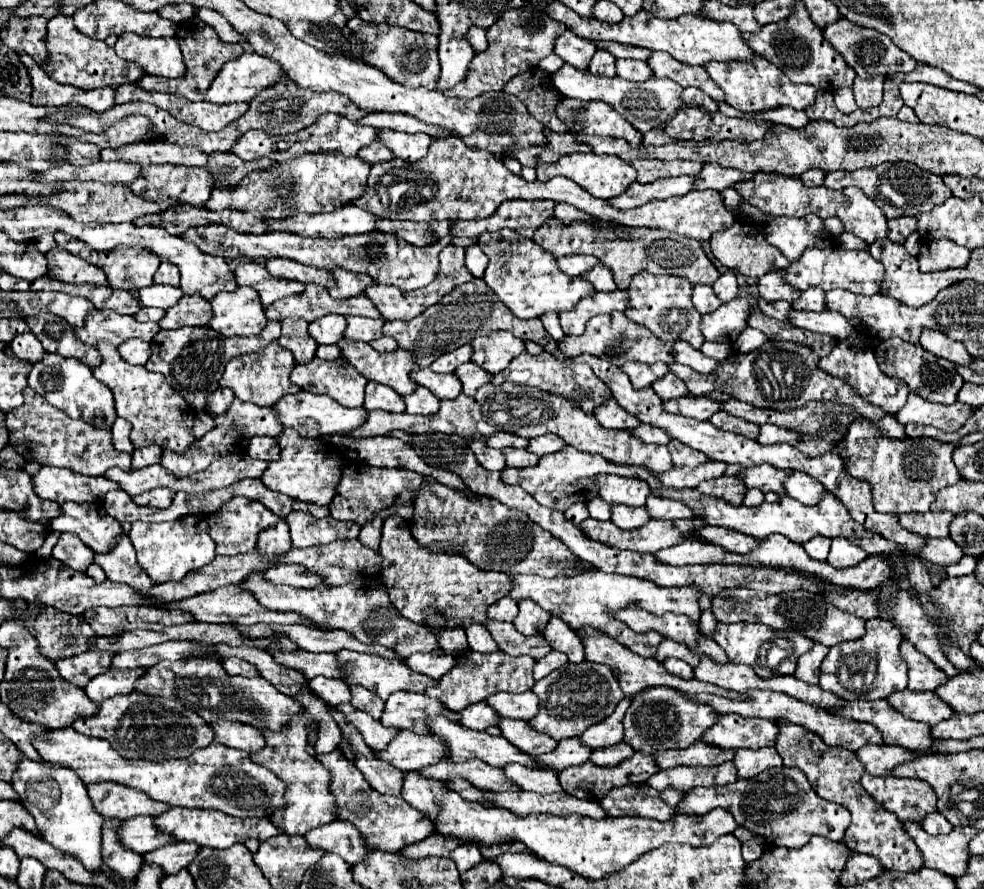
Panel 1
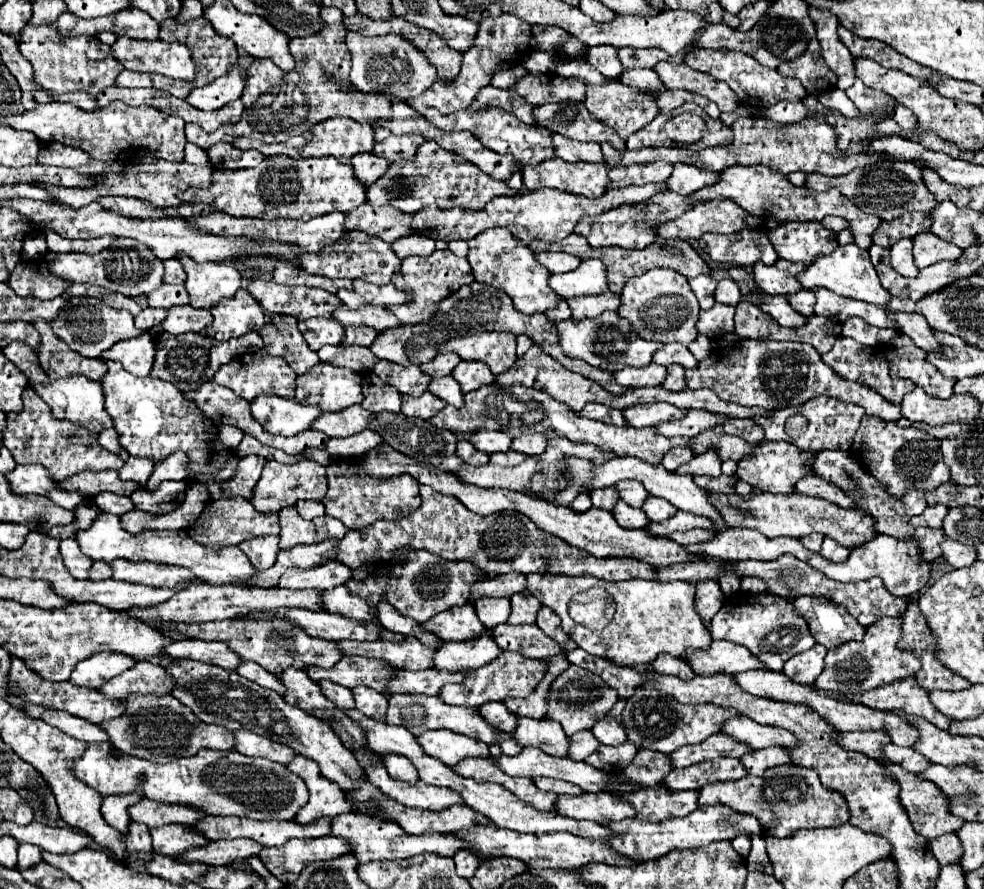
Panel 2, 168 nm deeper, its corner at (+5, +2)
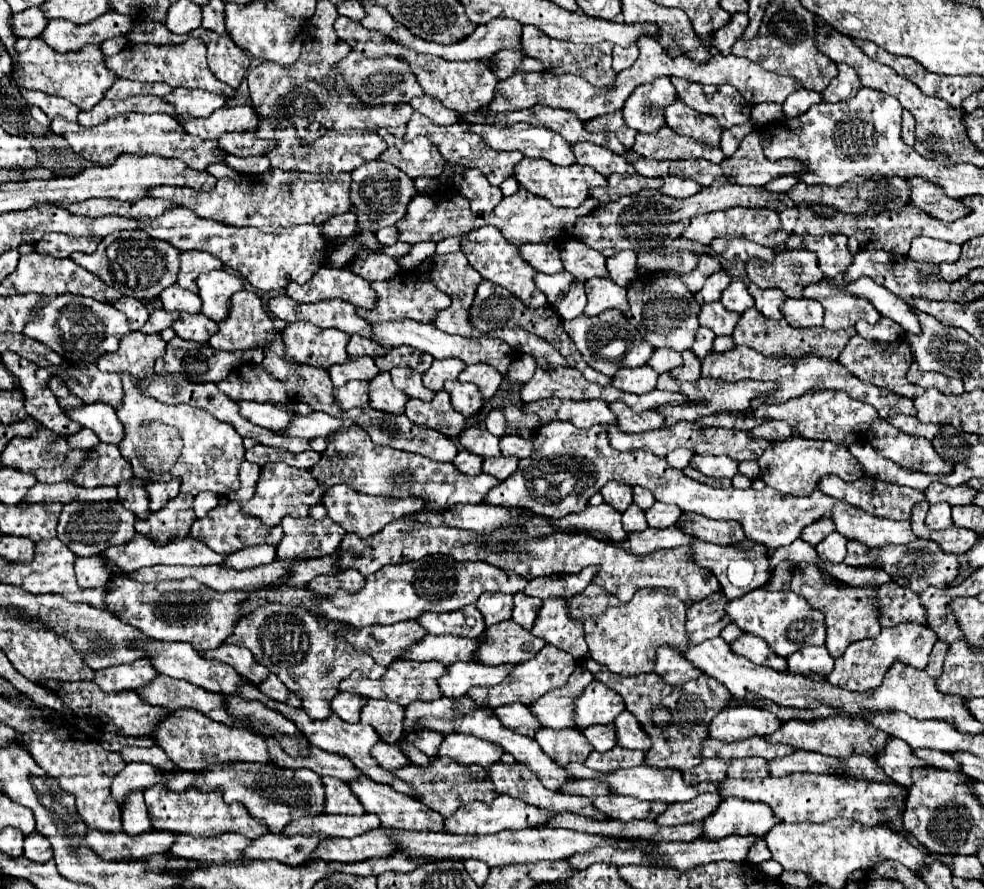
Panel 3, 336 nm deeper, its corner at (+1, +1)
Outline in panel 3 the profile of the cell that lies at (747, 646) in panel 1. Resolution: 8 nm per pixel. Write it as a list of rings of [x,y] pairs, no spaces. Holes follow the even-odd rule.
[[[764,587],[746,593],[740,599],[730,601],[726,613],[734,619],[734,623],[744,631],[766,639],[766,643],[782,657],[792,655],[800,647],[806,645],[824,645],[826,641],[826,625],[822,611],[808,605],[808,601],[788,589],[784,591],[768,591]]]

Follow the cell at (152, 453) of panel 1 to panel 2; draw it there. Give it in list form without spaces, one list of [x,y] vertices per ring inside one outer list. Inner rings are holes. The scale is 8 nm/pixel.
[[[128,458],[128,462],[124,464],[124,468],[120,470],[120,478],[124,480],[134,480],[140,486],[146,486],[146,480],[150,478],[154,470],[154,464],[150,458]]]

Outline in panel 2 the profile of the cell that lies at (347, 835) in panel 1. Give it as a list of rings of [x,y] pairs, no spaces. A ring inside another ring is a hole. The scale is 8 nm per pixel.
[[[348,812],[332,818],[330,834],[344,838],[348,846],[352,846],[352,854],[358,858],[358,862],[370,862],[370,860],[398,860],[398,858],[410,858],[424,852],[434,852],[442,856],[454,856],[456,850],[464,848],[464,842],[458,838],[452,838],[450,834],[438,834],[438,832],[424,832],[420,836],[406,834],[396,826],[394,822],[380,822],[368,814]]]

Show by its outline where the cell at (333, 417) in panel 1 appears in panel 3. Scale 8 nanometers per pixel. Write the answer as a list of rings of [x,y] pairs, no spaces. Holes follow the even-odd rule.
[[[244,401],[238,403],[240,407],[240,415],[244,415],[244,419],[248,419],[250,423],[270,429],[270,431],[282,431],[288,427],[288,423],[292,421],[292,413],[274,407],[270,403],[252,403],[252,401]]]

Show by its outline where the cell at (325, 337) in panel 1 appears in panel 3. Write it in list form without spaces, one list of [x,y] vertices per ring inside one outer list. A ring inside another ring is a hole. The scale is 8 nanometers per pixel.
[[[288,323],[282,331],[284,357],[290,363],[328,369],[348,359],[346,345],[350,335],[336,329],[320,329],[312,323]]]

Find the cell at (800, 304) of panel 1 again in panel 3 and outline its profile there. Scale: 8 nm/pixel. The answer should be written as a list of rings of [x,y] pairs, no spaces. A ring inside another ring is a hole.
[[[786,299],[780,311],[788,321],[788,325],[802,329],[822,325],[822,317],[824,317],[822,305],[812,299]]]

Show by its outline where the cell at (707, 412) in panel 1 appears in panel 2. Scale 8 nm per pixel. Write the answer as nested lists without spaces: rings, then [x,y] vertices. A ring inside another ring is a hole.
[[[656,402],[656,404],[636,404],[630,408],[624,408],[624,418],[630,426],[634,428],[646,428],[646,426],[656,426],[658,422],[670,422],[670,420],[680,420],[684,418],[686,410],[680,410],[672,404],[666,402]]]

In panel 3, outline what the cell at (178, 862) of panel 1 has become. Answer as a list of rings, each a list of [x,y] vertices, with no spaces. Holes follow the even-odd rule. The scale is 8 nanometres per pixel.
[[[266,833],[260,839],[252,841],[252,845],[244,851],[248,859],[264,859],[264,861],[280,861],[290,867],[304,865],[304,859],[312,853],[312,847],[320,843],[320,839],[332,839],[330,835],[274,835]]]

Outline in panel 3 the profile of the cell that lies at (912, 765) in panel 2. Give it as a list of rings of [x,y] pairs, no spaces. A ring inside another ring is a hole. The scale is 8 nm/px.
[[[916,749],[914,751],[916,757],[928,761],[932,767],[936,769],[948,769],[948,771],[960,771],[960,765],[956,763],[956,759],[952,759],[950,753],[944,751],[932,751],[932,749]]]

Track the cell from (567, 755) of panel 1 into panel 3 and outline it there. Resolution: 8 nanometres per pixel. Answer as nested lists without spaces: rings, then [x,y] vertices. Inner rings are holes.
[[[612,723],[600,727],[586,727],[584,729],[584,735],[586,739],[594,745],[594,749],[598,753],[604,753],[604,751],[610,751],[614,745],[616,745],[616,727],[612,727]]]

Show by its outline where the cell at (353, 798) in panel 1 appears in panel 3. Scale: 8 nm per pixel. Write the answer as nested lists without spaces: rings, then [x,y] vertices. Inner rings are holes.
[[[498,795],[492,805],[486,803],[470,803],[466,807],[460,807],[452,817],[446,817],[444,829],[448,833],[458,833],[458,835],[474,835],[474,833],[498,833],[502,829],[524,829],[524,827],[542,827],[548,823],[548,819],[556,815],[544,809],[536,809],[520,799],[514,799],[510,795]]]

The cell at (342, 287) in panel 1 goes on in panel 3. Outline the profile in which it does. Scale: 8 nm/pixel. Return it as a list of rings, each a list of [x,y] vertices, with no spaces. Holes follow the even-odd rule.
[[[396,275],[394,279],[388,281],[374,281],[372,289],[378,293],[378,307],[376,309],[358,309],[358,315],[362,319],[366,319],[368,323],[384,323],[384,321],[392,321],[392,319],[412,319],[418,323],[432,323],[432,319],[436,319],[436,315],[450,307],[450,299],[446,293],[438,291],[438,287],[434,283],[428,281],[416,281],[410,275]]]

